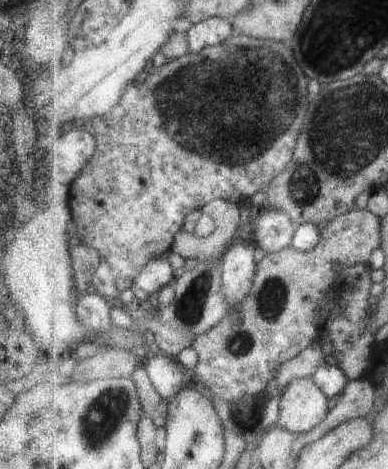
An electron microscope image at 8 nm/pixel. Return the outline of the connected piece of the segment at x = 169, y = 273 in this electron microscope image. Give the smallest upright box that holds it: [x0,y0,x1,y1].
[135,254,179,294]

